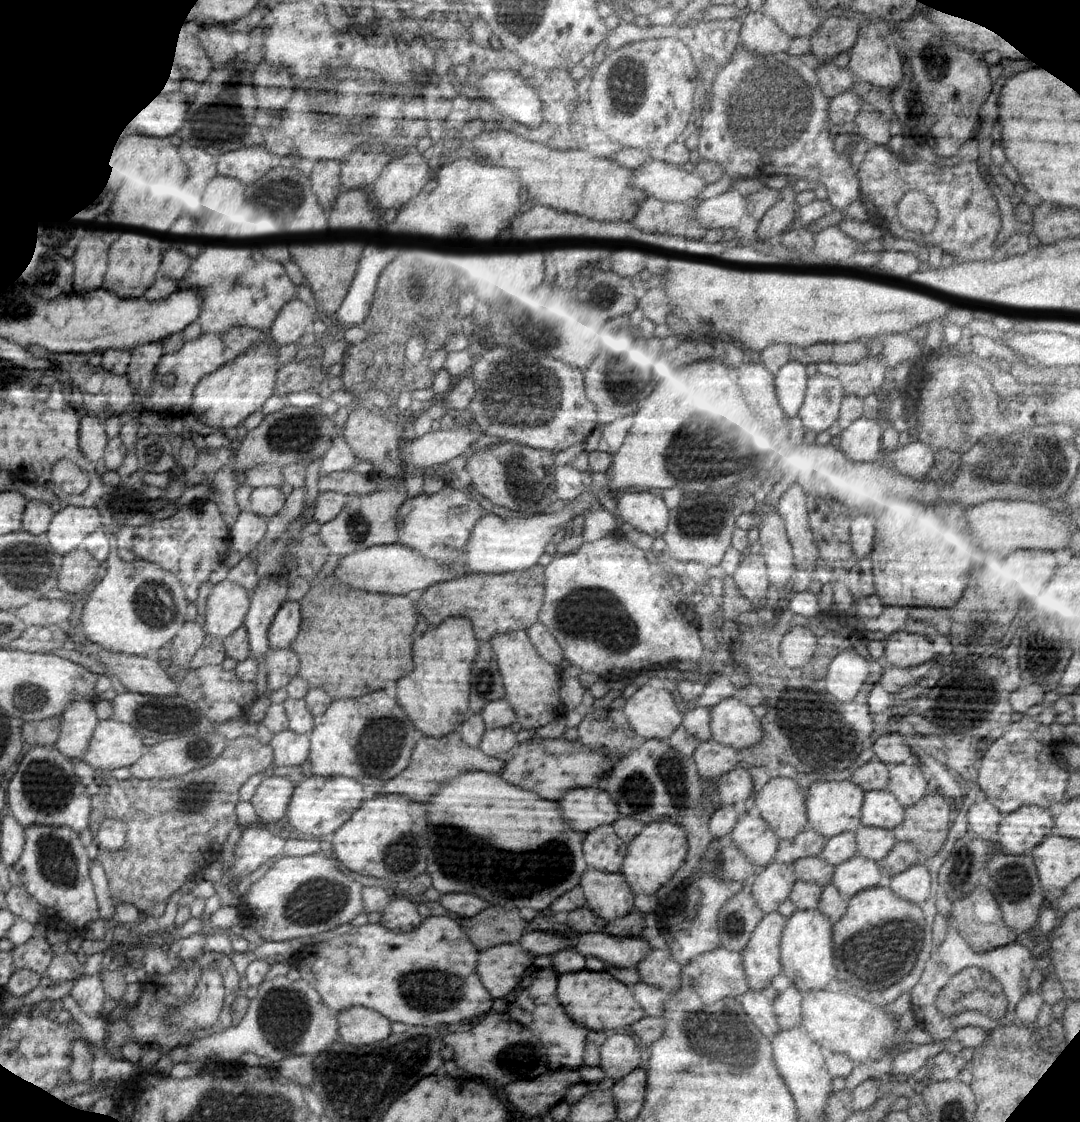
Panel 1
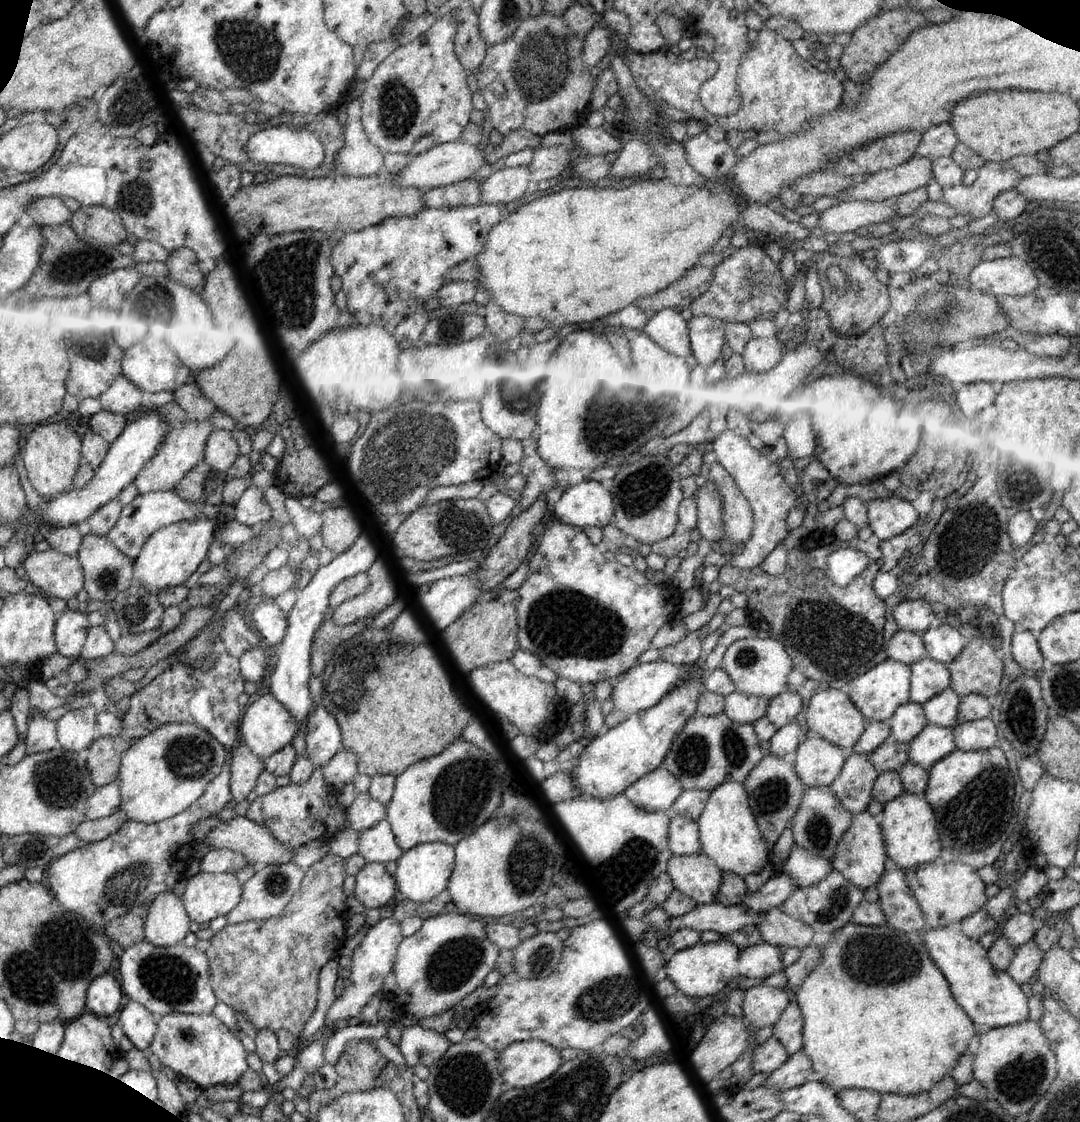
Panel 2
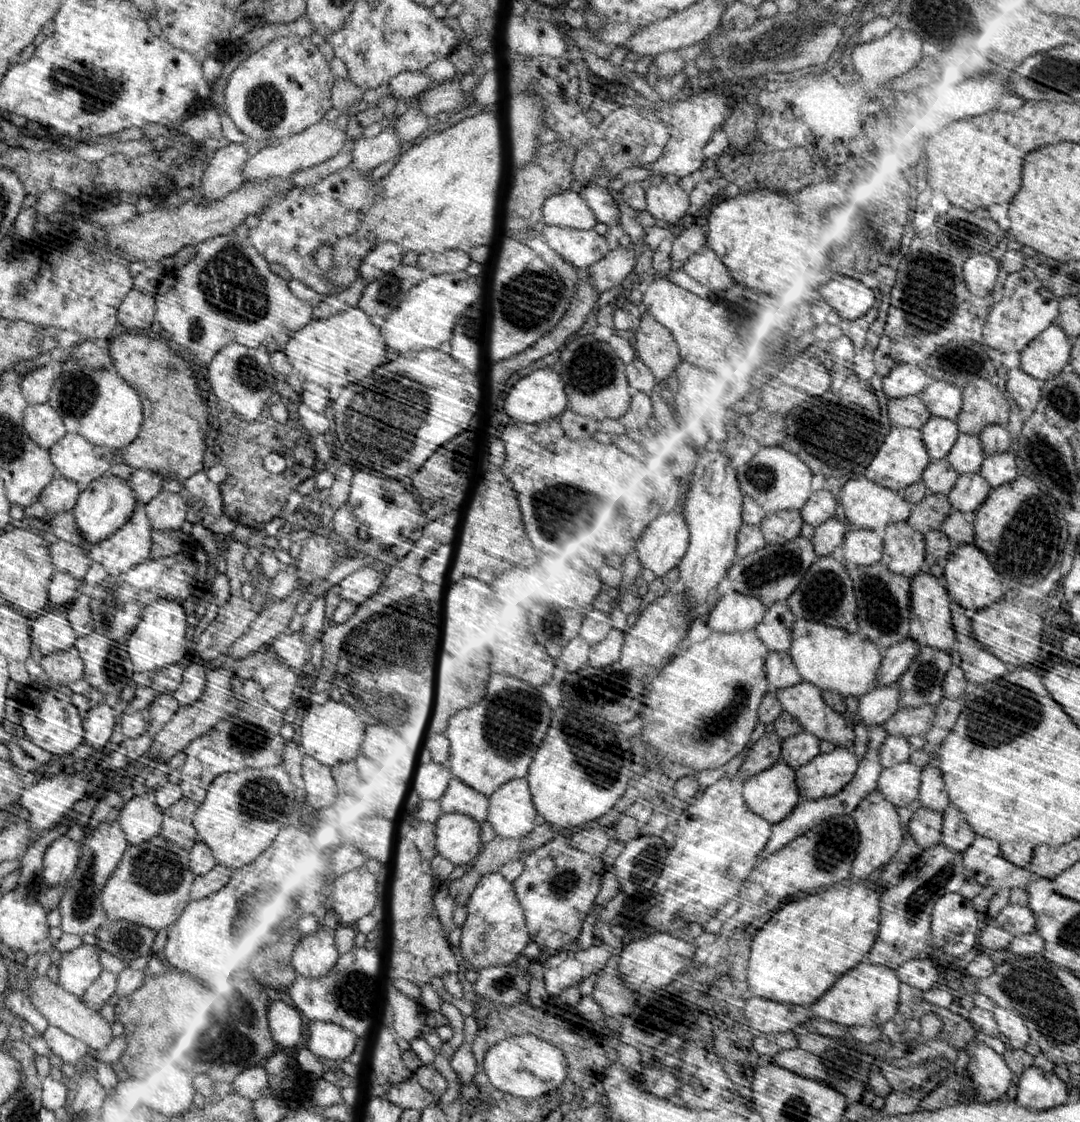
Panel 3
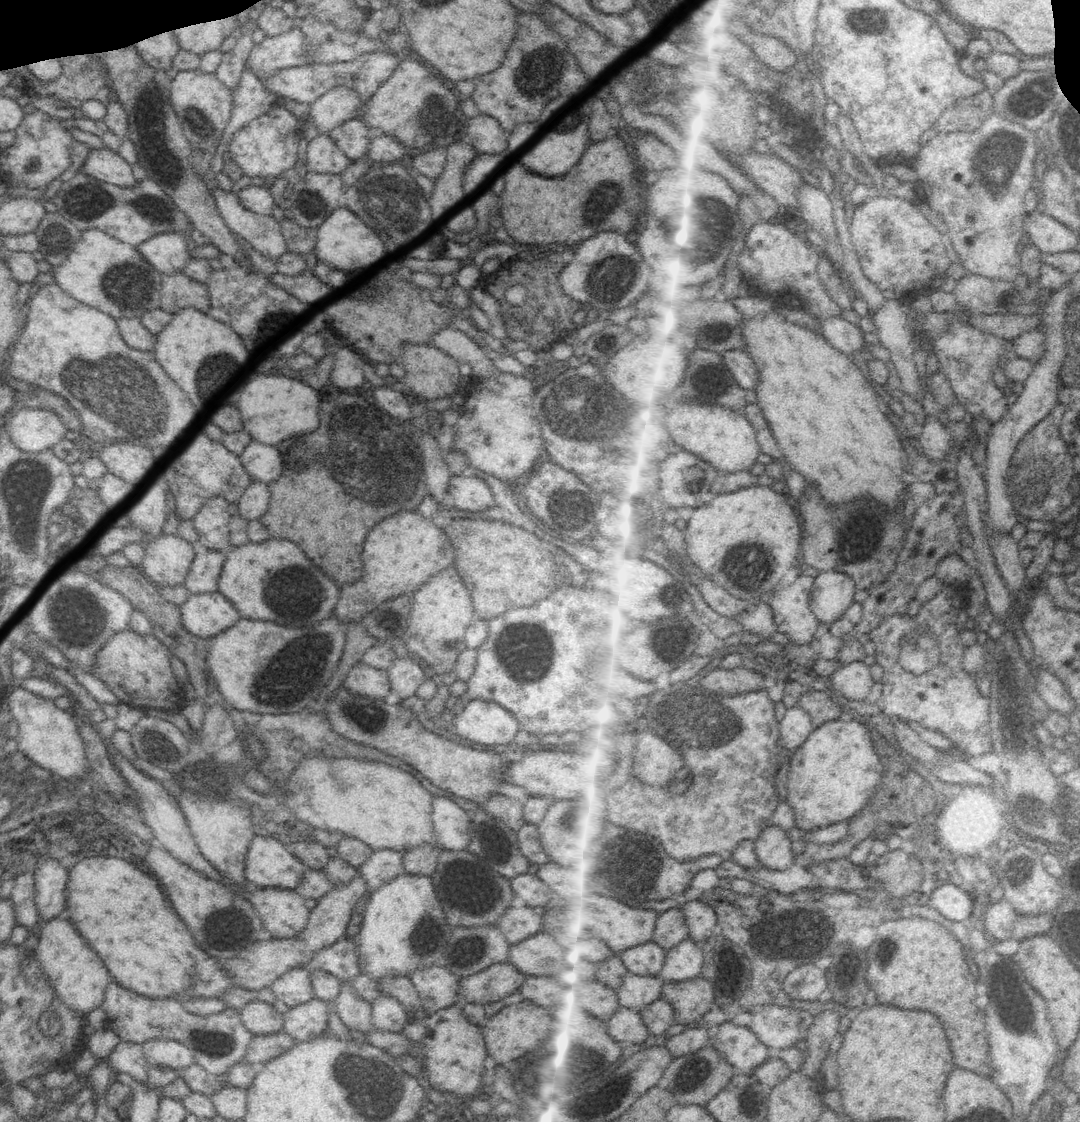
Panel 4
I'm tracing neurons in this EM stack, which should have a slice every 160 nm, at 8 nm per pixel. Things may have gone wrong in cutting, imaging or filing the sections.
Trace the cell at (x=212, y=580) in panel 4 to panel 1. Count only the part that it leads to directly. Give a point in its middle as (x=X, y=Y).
(x=289, y=749)

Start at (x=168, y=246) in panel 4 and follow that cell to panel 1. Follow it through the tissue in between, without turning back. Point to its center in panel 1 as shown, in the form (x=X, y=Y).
(x=67, y=531)

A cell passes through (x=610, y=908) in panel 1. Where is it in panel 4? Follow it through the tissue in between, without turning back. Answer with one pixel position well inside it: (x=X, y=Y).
(x=258, y=966)

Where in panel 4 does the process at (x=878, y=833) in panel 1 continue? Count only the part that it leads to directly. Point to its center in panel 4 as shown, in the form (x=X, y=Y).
(x=639, y=991)

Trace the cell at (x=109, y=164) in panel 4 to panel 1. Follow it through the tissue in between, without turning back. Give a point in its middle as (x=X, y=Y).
(x=1, y=514)

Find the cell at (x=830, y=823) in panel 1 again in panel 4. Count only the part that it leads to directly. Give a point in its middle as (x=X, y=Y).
(x=622, y=926)

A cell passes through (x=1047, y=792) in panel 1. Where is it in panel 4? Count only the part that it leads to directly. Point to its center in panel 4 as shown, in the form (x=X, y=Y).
(x=776, y=1027)

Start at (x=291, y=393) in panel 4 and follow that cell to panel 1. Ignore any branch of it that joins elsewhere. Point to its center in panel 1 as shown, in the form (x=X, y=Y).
(x=227, y=605)

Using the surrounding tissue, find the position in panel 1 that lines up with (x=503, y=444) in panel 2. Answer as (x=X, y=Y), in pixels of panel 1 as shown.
(x=594, y=423)

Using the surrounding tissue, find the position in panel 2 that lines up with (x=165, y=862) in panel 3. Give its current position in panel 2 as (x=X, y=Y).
(x=76, y=791)

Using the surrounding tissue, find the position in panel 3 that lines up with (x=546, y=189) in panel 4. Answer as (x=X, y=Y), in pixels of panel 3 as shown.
(x=151, y=429)

